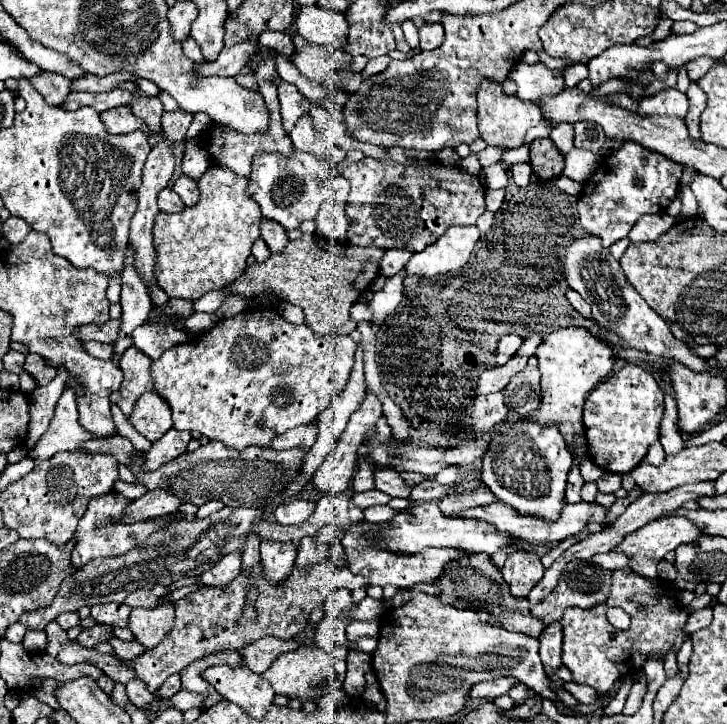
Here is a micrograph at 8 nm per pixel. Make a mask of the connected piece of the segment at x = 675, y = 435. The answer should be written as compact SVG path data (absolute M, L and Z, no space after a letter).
M666 397L666 407L664 407L664 417L660 421L660 443L664 447L664 451L670 453L678 453L684 447L684 439L682 439L682 431L680 427L676 427L676 419L678 419L678 411L676 411L676 403L672 397Z

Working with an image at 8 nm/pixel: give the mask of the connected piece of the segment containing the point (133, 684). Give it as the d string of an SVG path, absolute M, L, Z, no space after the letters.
M132 679L128 685L126 685L126 695L128 695L128 699L136 705L136 707L146 707L152 699L154 699L154 695L144 687L144 683L142 681L138 681L138 679Z

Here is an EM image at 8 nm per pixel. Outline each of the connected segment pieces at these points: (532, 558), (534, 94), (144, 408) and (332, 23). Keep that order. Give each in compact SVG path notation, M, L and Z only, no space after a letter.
M514 551L502 569L504 581L510 585L510 595L516 599L528 597L530 589L542 579L544 567L540 557L526 551Z
M518 63L510 71L510 79L518 85L518 97L538 101L542 95L558 95L564 85L562 69L548 69L544 63Z
M156 391L144 393L136 405L128 421L134 425L138 433L142 433L148 441L158 441L166 431L172 429L172 417L170 417L170 407L166 399L160 399Z
M300 7L296 11L298 33L314 45L334 45L342 49L348 41L348 23L342 13L328 11L326 7Z

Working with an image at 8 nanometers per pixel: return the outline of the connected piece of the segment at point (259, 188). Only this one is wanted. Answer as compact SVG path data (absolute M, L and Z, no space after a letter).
M260 151L252 159L248 195L252 195L254 201L260 205L264 217L280 223L284 229L298 229L302 221L316 217L320 205L326 199L324 185L336 175L338 175L336 167L304 151L294 151L292 155Z

